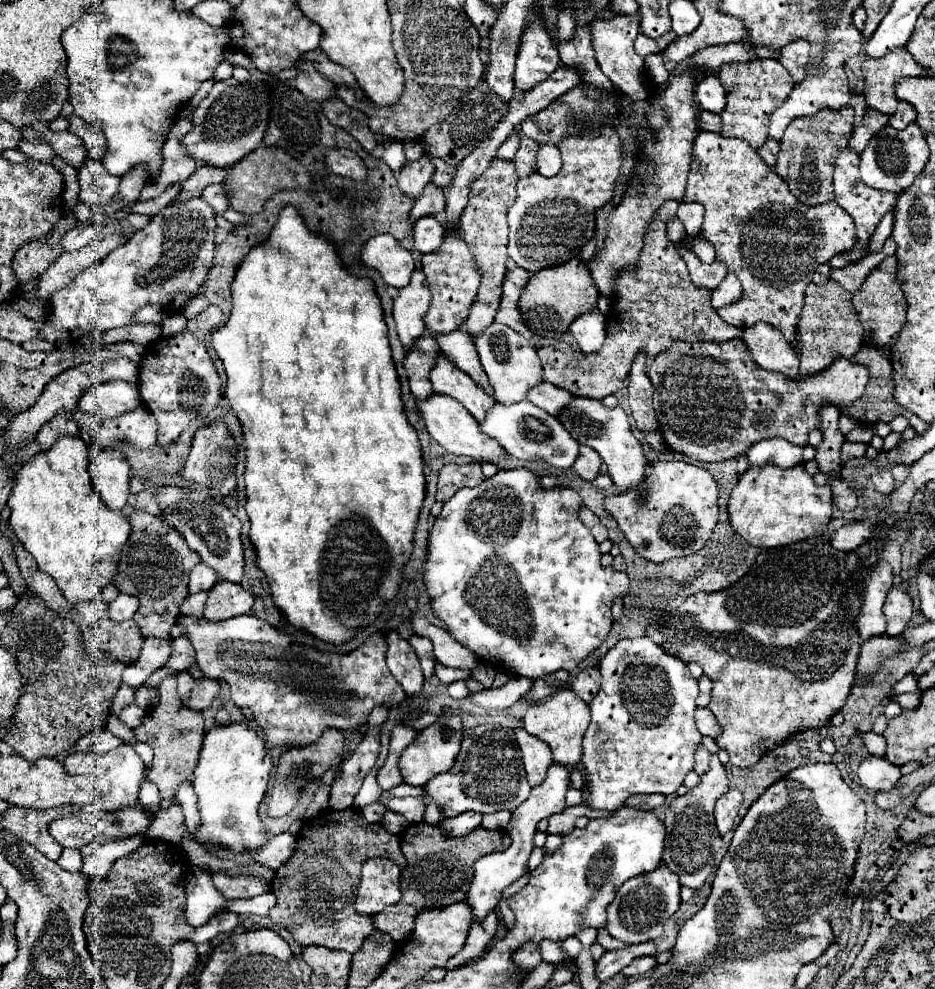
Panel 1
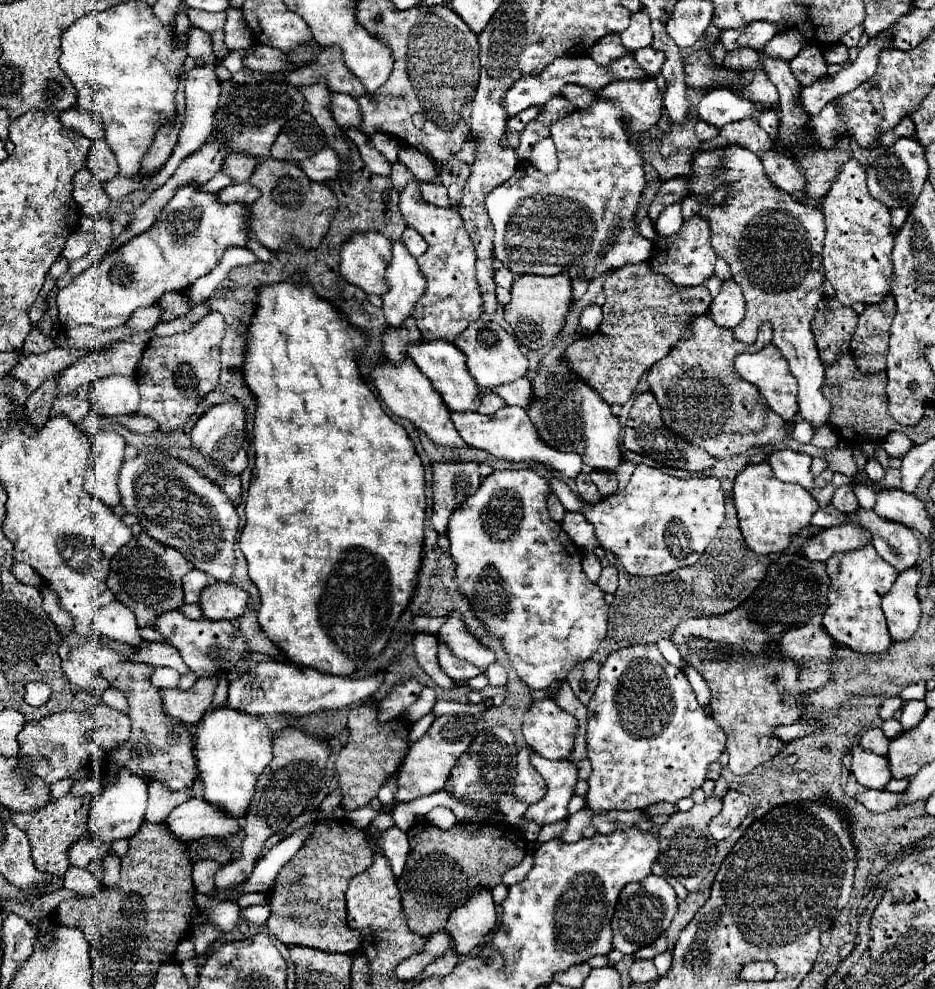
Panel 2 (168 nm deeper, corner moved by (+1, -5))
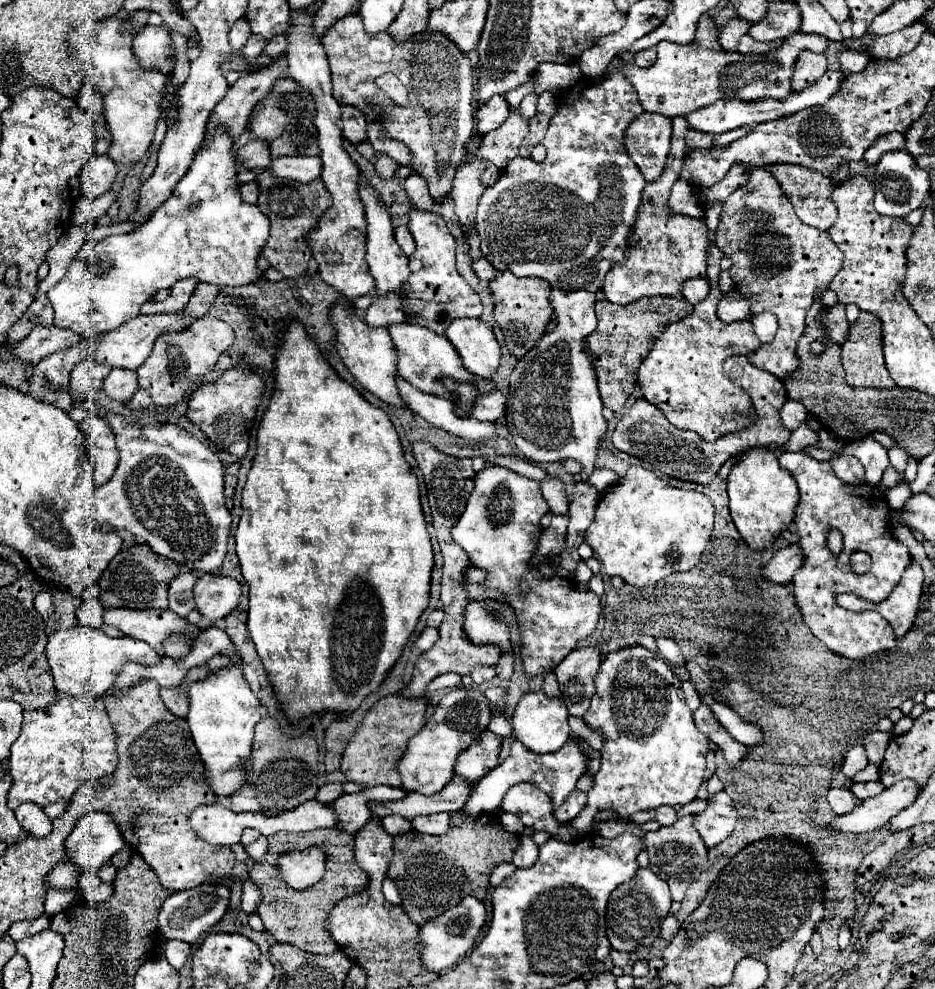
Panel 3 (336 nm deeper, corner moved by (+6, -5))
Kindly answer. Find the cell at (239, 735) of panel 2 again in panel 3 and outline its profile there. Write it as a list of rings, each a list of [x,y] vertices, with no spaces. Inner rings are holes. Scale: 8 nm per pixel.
[[[222,667],[210,671],[206,679],[196,681],[188,687],[190,711],[188,725],[192,739],[200,751],[200,757],[206,767],[208,783],[216,795],[232,795],[242,787],[244,763],[252,749],[254,727],[260,721],[260,701],[252,693],[248,681],[238,667]]]

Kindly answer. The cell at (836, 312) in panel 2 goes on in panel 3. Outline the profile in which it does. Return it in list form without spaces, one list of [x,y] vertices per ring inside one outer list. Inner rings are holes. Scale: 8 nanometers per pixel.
[[[836,303],[834,307],[828,307],[822,311],[820,315],[820,321],[824,323],[824,327],[828,329],[828,337],[836,343],[844,343],[846,337],[848,337],[848,329],[850,329],[850,323],[846,321],[846,315],[844,315],[844,305],[842,303]]]

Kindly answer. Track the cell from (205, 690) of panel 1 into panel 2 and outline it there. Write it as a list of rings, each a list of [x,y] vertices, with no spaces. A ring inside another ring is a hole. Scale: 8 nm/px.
[[[201,677],[197,683],[187,689],[161,689],[163,709],[177,721],[187,725],[197,725],[199,719],[211,709],[211,699],[217,687],[217,677]]]

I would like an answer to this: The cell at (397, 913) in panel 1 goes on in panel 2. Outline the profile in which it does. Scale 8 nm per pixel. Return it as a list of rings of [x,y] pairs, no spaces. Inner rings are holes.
[[[475,822],[443,831],[433,825],[415,823],[409,831],[411,853],[399,877],[403,911],[415,935],[443,931],[453,909],[463,905],[475,887],[495,887],[507,869],[517,867],[527,855],[529,843],[519,829],[507,823]]]

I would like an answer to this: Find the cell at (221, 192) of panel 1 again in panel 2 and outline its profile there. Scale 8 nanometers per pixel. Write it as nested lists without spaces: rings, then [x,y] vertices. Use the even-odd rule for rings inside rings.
[[[239,183],[239,185],[223,187],[215,195],[217,195],[219,203],[243,203],[243,205],[251,205],[259,197],[259,191],[251,183]]]

